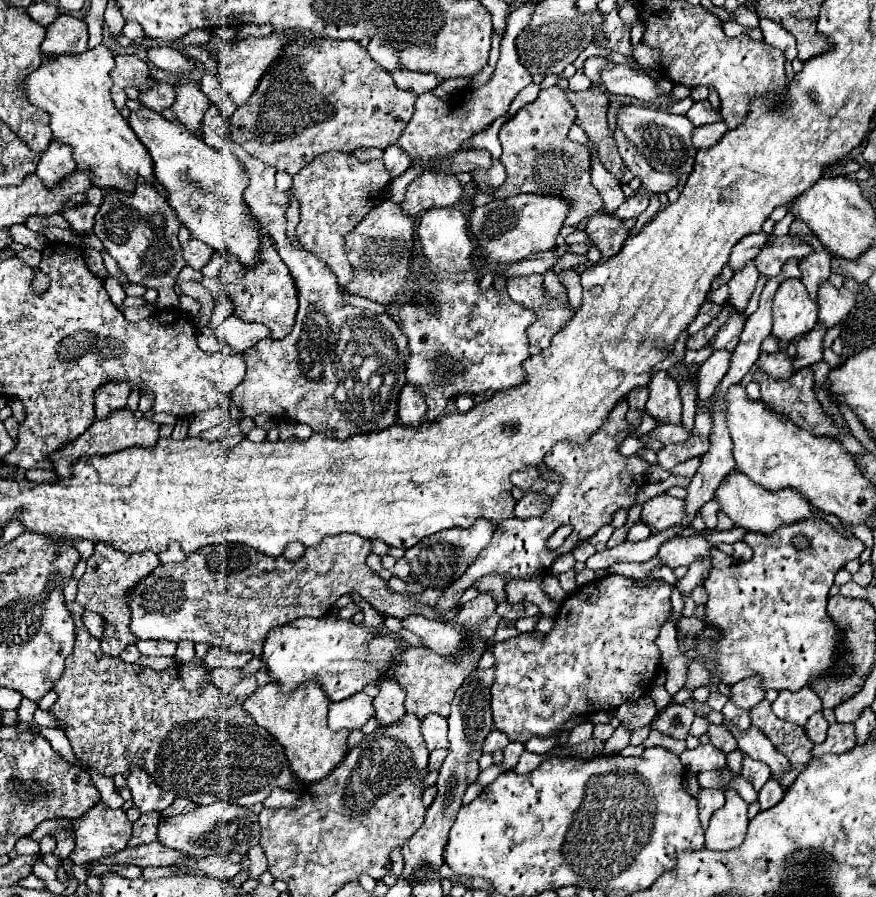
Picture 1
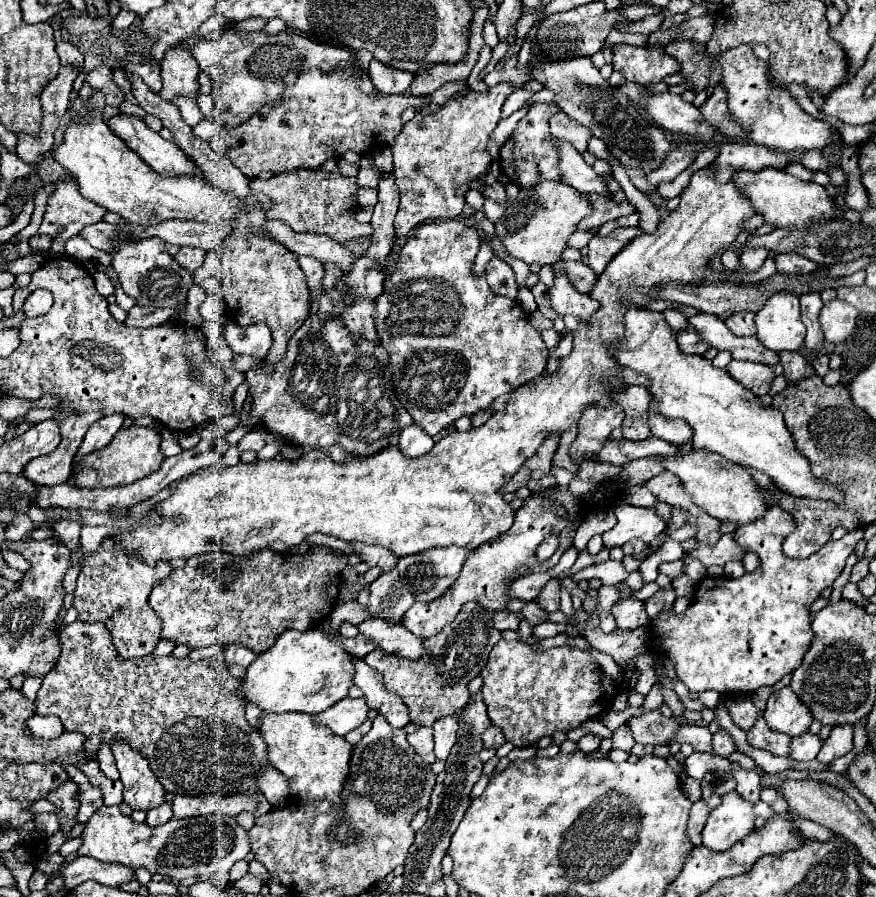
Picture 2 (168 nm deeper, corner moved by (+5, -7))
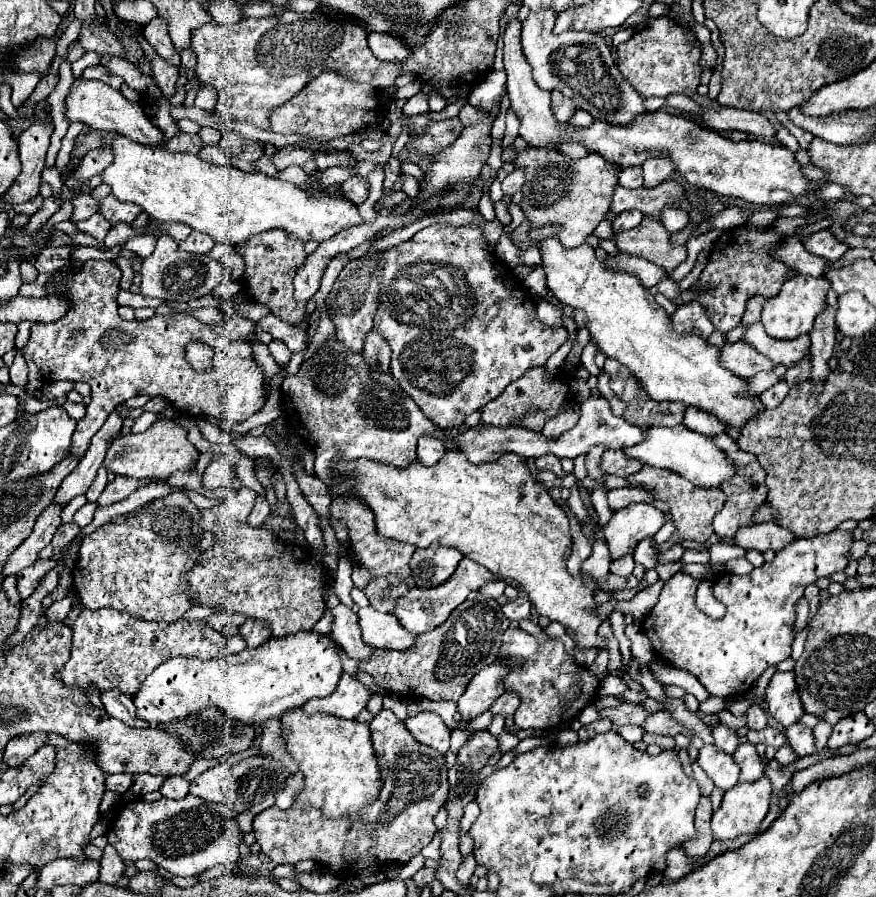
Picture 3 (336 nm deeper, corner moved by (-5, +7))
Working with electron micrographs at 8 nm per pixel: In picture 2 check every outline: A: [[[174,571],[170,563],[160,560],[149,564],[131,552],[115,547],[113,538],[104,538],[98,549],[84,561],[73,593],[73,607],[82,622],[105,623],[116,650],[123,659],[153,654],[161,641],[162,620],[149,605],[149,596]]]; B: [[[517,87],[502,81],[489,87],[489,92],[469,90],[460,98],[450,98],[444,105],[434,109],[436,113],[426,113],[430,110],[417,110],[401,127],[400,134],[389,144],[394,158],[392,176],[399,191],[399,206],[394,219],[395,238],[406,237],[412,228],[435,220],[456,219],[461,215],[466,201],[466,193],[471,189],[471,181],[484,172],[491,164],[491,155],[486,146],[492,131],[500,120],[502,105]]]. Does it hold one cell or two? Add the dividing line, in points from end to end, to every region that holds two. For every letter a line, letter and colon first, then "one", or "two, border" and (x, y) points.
A: one
B: one

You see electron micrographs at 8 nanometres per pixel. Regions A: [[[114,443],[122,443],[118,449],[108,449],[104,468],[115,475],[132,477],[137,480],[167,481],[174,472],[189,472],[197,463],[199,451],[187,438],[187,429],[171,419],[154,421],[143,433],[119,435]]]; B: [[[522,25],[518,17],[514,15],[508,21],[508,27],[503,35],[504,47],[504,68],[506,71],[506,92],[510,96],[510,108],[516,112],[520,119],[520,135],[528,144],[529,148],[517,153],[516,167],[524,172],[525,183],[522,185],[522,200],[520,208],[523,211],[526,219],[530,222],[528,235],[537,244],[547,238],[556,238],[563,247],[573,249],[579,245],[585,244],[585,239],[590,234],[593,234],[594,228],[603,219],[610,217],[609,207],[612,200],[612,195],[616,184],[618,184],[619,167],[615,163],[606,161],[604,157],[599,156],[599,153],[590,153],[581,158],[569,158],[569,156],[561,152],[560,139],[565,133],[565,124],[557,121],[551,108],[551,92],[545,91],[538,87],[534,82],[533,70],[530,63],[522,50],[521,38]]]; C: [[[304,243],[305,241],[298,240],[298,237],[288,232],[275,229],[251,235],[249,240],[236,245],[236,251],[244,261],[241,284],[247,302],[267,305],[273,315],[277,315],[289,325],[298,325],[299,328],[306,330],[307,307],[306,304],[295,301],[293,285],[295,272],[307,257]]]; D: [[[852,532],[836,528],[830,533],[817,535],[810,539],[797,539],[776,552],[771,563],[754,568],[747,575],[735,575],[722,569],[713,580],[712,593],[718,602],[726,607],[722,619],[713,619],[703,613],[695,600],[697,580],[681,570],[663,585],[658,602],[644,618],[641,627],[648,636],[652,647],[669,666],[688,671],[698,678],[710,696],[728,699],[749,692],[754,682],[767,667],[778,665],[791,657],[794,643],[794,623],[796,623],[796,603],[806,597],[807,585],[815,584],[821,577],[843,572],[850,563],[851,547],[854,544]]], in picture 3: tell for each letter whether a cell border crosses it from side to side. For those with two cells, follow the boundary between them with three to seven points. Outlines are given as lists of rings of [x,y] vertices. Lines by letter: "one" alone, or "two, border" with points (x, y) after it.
A: one
B: two, border (529, 147), (549, 147), (560, 152)
C: one
D: one

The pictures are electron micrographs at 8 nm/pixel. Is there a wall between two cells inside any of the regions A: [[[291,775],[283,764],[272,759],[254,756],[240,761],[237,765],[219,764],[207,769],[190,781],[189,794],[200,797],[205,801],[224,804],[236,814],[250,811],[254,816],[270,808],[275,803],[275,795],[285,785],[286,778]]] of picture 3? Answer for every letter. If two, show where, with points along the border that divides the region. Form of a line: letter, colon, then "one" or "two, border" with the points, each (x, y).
A: one

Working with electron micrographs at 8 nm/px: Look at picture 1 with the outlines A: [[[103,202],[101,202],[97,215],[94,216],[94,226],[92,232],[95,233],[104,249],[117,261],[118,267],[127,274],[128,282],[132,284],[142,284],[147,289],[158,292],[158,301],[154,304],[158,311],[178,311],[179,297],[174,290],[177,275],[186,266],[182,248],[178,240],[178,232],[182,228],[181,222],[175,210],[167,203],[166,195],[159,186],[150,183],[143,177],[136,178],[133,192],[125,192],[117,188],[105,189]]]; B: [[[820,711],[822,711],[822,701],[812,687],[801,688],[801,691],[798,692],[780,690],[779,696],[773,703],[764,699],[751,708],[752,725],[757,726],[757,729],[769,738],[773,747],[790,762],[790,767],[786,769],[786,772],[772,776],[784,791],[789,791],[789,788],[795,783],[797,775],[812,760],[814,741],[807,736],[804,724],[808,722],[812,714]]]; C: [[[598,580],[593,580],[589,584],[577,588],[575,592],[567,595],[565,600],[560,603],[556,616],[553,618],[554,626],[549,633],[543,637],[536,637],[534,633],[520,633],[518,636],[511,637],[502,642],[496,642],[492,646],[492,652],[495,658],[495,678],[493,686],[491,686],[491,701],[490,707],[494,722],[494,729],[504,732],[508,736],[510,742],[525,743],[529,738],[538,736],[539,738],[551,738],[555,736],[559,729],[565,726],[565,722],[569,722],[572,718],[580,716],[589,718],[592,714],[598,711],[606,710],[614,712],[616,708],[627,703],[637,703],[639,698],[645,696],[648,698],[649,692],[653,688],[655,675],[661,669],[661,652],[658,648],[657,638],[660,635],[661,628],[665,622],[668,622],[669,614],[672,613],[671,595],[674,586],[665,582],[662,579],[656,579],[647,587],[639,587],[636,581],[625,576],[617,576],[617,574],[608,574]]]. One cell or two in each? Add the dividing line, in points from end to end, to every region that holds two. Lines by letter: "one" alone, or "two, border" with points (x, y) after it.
A: one
B: two, border (772, 703), (770, 705), (771, 709), (779, 718), (803, 727)
C: one

